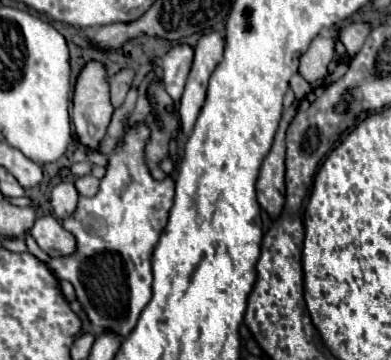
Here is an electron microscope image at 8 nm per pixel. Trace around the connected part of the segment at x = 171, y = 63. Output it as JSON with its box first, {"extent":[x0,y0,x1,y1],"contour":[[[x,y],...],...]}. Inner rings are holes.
{"extent":[161,43,193,103],"contour":[[[187,43],[175,45],[163,55],[161,67],[163,67],[165,89],[175,99],[175,103],[179,103],[179,99],[181,99],[191,63],[193,63],[193,47]]]}

